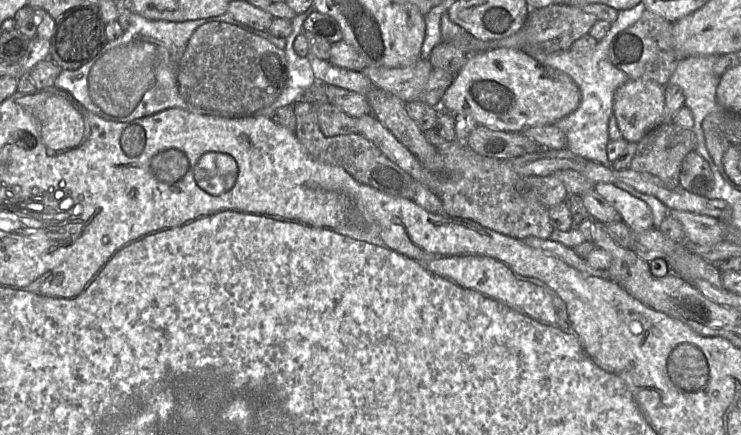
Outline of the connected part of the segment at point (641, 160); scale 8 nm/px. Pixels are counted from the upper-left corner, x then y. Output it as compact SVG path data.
M662 122L649 131L638 143L635 155L630 163L630 168L638 172L647 172L658 177L668 188L680 186L679 178L683 159L691 152L695 151L697 137L693 129L685 128L674 122Z

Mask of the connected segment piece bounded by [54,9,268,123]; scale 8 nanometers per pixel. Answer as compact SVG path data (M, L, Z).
M132 9L131 24L118 39L107 42L98 54L76 70L62 70L54 86L69 92L93 114L113 122L131 122L169 108L220 116L220 112L194 106L181 96L178 86L178 63L193 32L207 22L224 22L267 39L267 31L249 27L229 13L198 20L174 22L150 20Z

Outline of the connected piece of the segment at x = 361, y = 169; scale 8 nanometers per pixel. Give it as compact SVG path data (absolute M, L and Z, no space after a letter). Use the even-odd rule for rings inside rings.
M298 101L292 106L296 119L295 136L313 160L340 166L357 182L371 186L385 194L409 200L414 199L418 182L387 158L370 140L358 133L327 137L320 130L315 105Z

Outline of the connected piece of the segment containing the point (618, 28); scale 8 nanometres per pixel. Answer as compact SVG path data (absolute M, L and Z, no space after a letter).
M641 2L631 9L618 11L617 19L611 23L607 34L591 50L575 51L569 49L552 54L526 51L529 56L542 65L562 71L576 83L581 93L581 101L578 108L553 125L563 131L567 138L567 148L572 153L589 161L599 162L606 167L611 167L610 161L607 158L606 147L610 140L608 121L611 116L614 116L614 93L617 88L630 79L626 73L610 62L608 49L615 35L633 25L641 17L645 9L644 4Z

